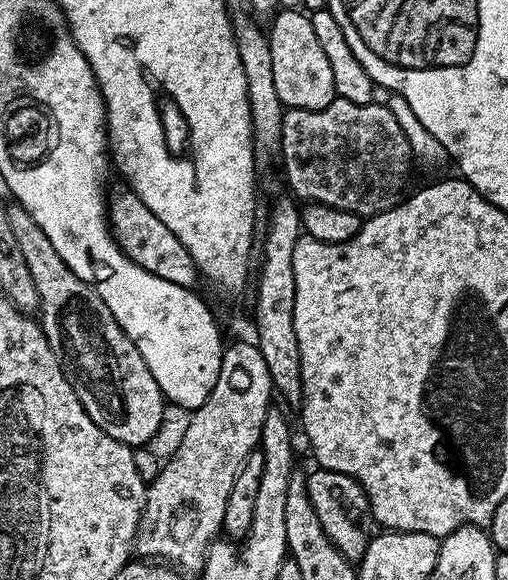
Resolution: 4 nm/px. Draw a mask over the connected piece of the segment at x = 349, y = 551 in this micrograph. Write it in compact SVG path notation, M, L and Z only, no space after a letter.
M316 468L313 469L313 474L310 473L307 475L306 478L306 492L310 496L310 504L314 504L314 512L318 515L318 521L322 523L322 532L326 532L326 536L330 536L330 540L334 544L334 548L338 548L338 552L342 552L342 556L346 556L346 560L353 564L359 564L362 560L362 556L366 552L366 548L368 547L368 539L370 537L370 531L364 527L363 518L365 520L371 519L372 517L372 510L368 507L368 497L366 496L366 492L360 487L360 483L356 481L355 478L351 478L350 476L346 476L342 472L334 472L333 470L326 470L323 468Z

